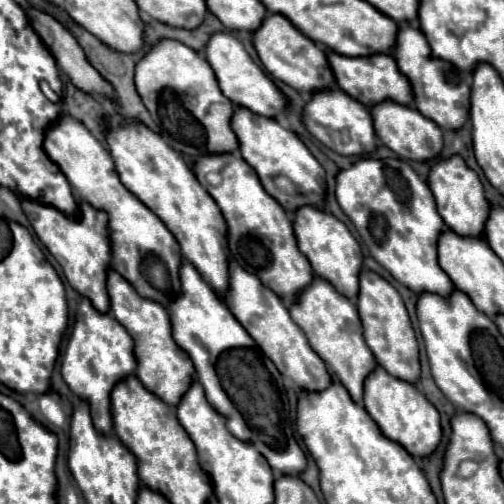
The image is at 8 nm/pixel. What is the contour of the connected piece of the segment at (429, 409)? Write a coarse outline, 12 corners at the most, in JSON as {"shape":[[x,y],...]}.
{"shape":[[376,366],[364,408],[412,456],[440,444],[438,410]]}

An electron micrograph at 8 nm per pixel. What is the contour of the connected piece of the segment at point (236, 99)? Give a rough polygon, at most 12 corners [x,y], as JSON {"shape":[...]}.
{"shape":[[232,34],[204,48],[220,90],[260,116],[286,108],[278,86]]}

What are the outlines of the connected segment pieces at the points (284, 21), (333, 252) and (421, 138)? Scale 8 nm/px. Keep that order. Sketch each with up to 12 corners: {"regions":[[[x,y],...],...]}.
{"regions":[[[282,14],[252,34],[264,68],[314,92],[334,86],[326,52]],[[314,206],[294,210],[314,274],[356,300],[360,244]],[[412,106],[370,108],[376,136],[402,160],[432,160],[442,130]]]}

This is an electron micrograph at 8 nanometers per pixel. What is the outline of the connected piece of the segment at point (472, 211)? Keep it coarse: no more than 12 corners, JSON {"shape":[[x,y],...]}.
{"shape":[[462,156],[434,162],[428,186],[444,224],[482,234],[490,206]]}

